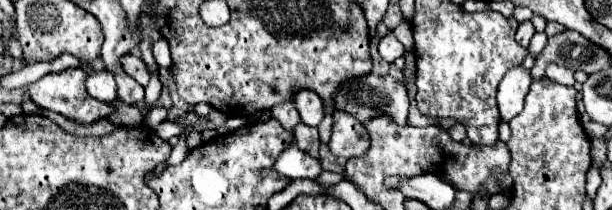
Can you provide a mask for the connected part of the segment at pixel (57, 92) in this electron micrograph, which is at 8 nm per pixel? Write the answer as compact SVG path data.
M80 67L78 69L66 69L60 73L48 73L40 81L30 85L30 97L38 107L60 113L66 119L82 123L82 125L92 125L100 119L108 119L114 113L114 105L104 103L104 101L96 101L94 97L90 97L86 91L86 85L84 85L86 77L88 77L86 71Z

